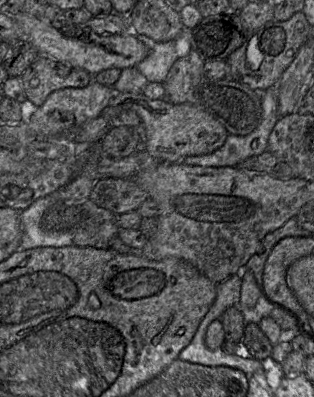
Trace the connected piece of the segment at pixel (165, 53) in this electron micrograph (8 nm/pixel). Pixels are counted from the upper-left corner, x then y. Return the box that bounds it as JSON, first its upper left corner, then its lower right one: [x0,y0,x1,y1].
[135,41,178,83]

